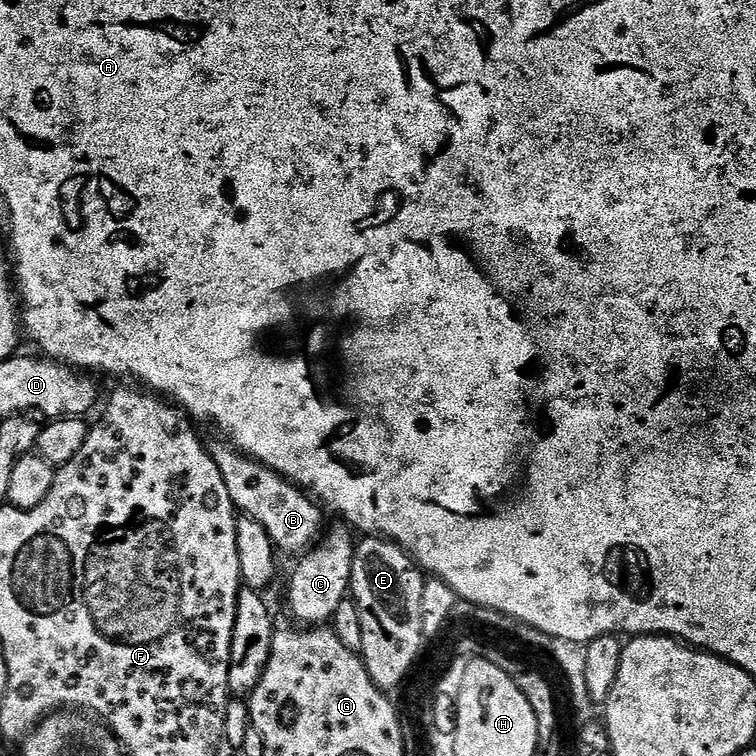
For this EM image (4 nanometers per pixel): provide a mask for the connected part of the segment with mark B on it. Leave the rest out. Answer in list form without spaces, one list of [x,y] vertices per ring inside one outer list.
[[[227,442],[219,443],[211,445],[210,451],[222,474],[222,482],[226,482],[226,490],[230,490],[237,513],[254,518],[254,522],[258,522],[266,534],[270,534],[277,553],[284,555],[285,552],[296,558],[315,548],[326,528],[321,505],[307,491],[289,483],[265,464],[251,460],[239,448]]]

